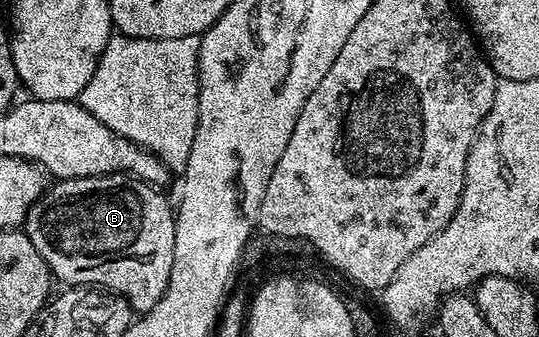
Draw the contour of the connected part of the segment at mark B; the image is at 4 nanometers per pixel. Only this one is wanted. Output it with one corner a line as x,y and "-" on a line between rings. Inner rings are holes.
125,173
73,177
67,181
58,179
28,211
24,231
57,280
59,277
70,287
97,287
117,293
130,304
135,314
141,315
160,303
172,271
176,213
162,193
165,192
161,188
128,177

